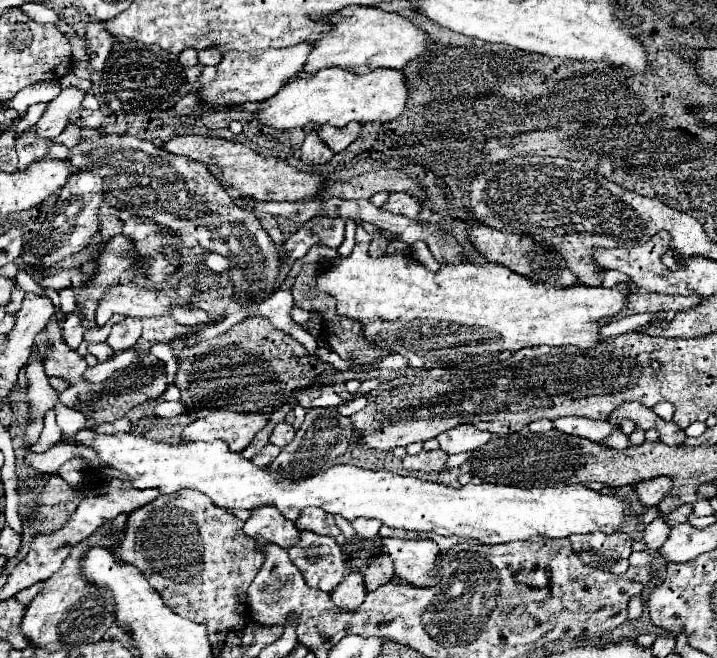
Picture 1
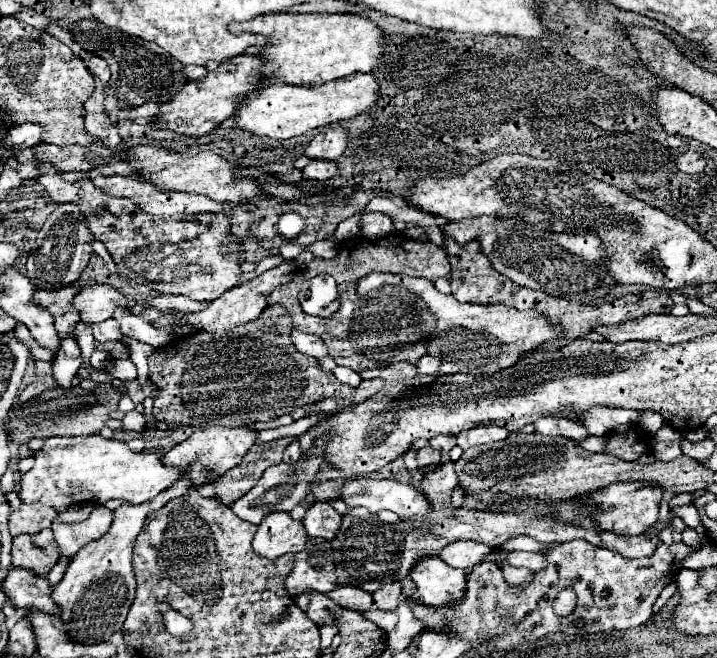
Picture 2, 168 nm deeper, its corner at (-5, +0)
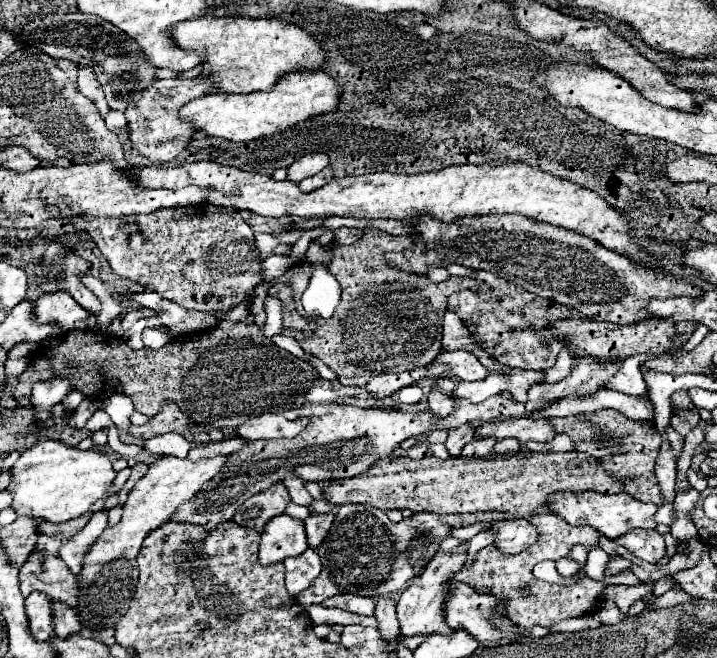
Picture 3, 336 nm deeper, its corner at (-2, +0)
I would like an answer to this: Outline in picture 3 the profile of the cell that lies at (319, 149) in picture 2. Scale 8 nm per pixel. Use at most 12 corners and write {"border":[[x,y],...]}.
{"border":[[312,152],[288,168],[288,180],[300,182],[330,164],[328,154]]}

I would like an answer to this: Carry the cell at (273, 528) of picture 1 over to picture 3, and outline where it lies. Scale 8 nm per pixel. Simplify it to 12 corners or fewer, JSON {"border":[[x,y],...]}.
{"border":[[266,522],[258,562],[270,566],[308,548],[304,522]]}

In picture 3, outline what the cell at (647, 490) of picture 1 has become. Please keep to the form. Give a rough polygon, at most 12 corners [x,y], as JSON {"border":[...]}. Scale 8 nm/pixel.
{"border":[[558,492],[548,506],[568,524],[612,540],[656,528],[656,506],[626,492]]}

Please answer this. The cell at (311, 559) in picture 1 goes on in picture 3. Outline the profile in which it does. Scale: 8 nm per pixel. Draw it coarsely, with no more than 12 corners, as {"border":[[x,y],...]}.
{"border":[[308,548],[286,558],[286,590],[298,596],[322,570],[318,552]]}

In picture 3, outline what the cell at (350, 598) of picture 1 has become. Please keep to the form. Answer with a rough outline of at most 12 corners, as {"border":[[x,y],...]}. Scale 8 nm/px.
{"border":[[338,594],[322,602],[360,616],[372,616],[376,600]]}

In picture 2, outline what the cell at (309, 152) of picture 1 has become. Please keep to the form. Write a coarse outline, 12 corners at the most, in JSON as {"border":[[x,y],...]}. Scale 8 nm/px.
{"border":[[311,160],[303,168],[307,180],[325,182],[337,174],[335,162]]}

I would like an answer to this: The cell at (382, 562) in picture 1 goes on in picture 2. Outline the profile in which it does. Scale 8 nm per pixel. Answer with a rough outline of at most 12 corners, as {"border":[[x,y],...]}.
{"border":[[383,584],[373,602],[379,610],[395,610],[401,584]]}

